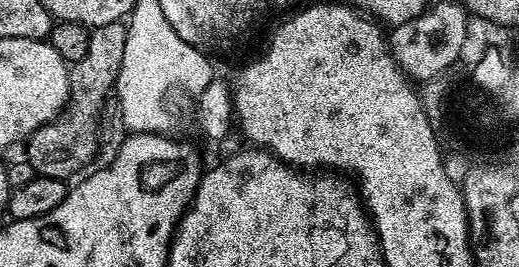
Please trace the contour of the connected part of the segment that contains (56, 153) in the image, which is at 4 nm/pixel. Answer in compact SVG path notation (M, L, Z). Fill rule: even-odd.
M123 21L105 23L91 29L89 51L85 51L85 56L70 66L71 100L67 102L67 108L54 121L42 125L25 142L25 159L35 168L38 176L67 179L70 173L78 169L86 170L86 165L94 159L99 149L99 121L101 125L105 113L103 104L107 96L112 96L115 80L121 71L121 55L125 55L126 38L127 26Z

